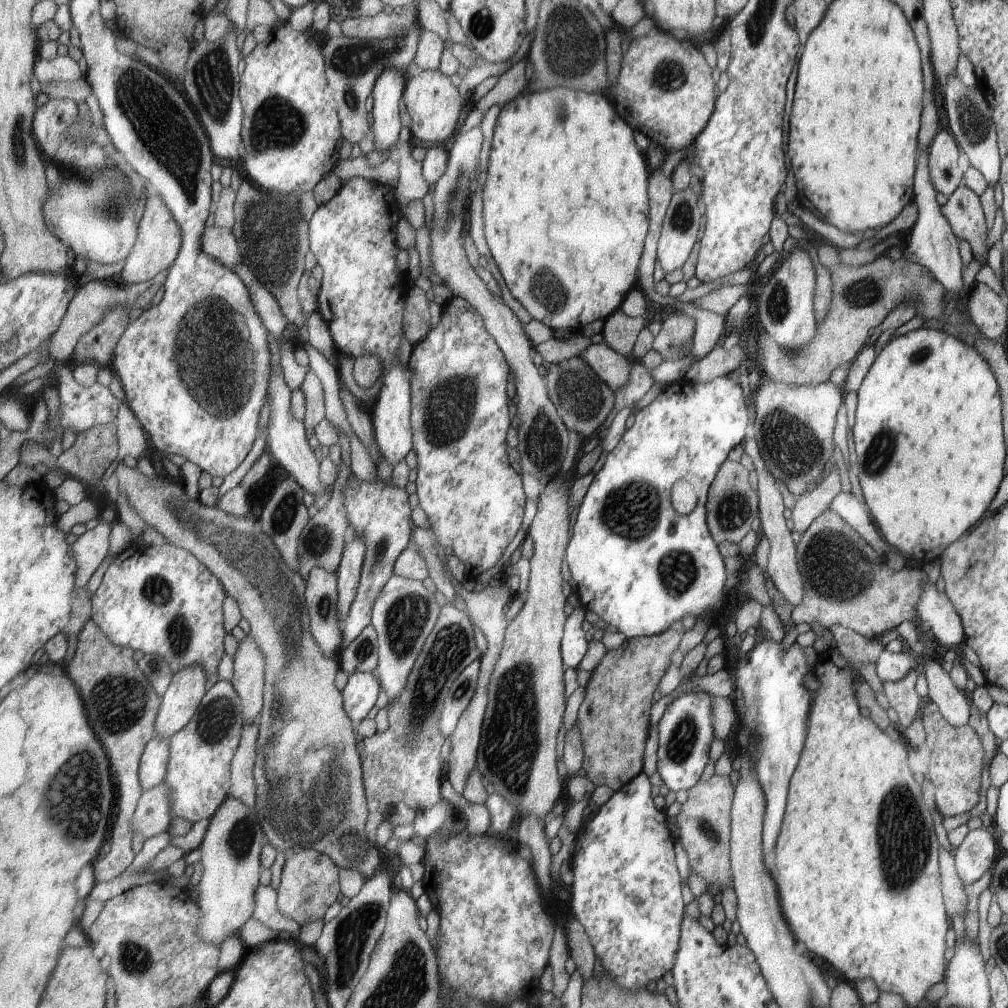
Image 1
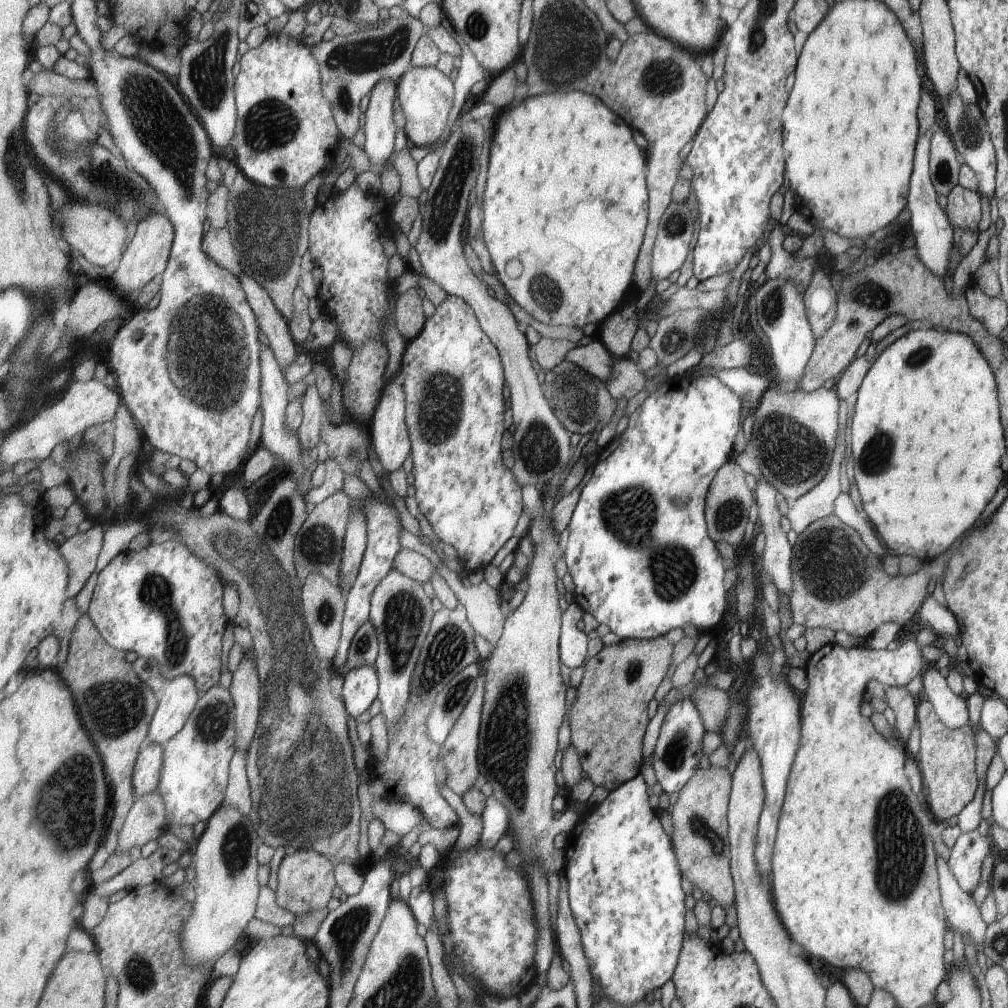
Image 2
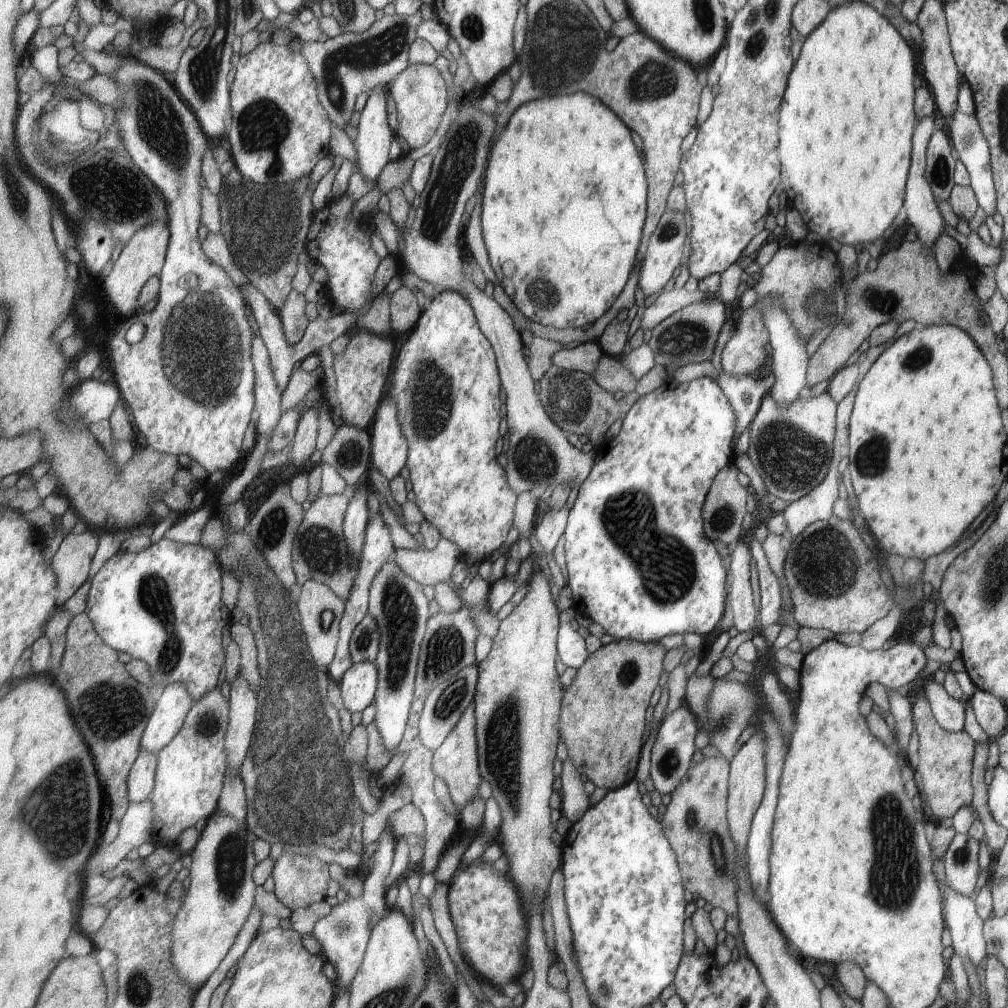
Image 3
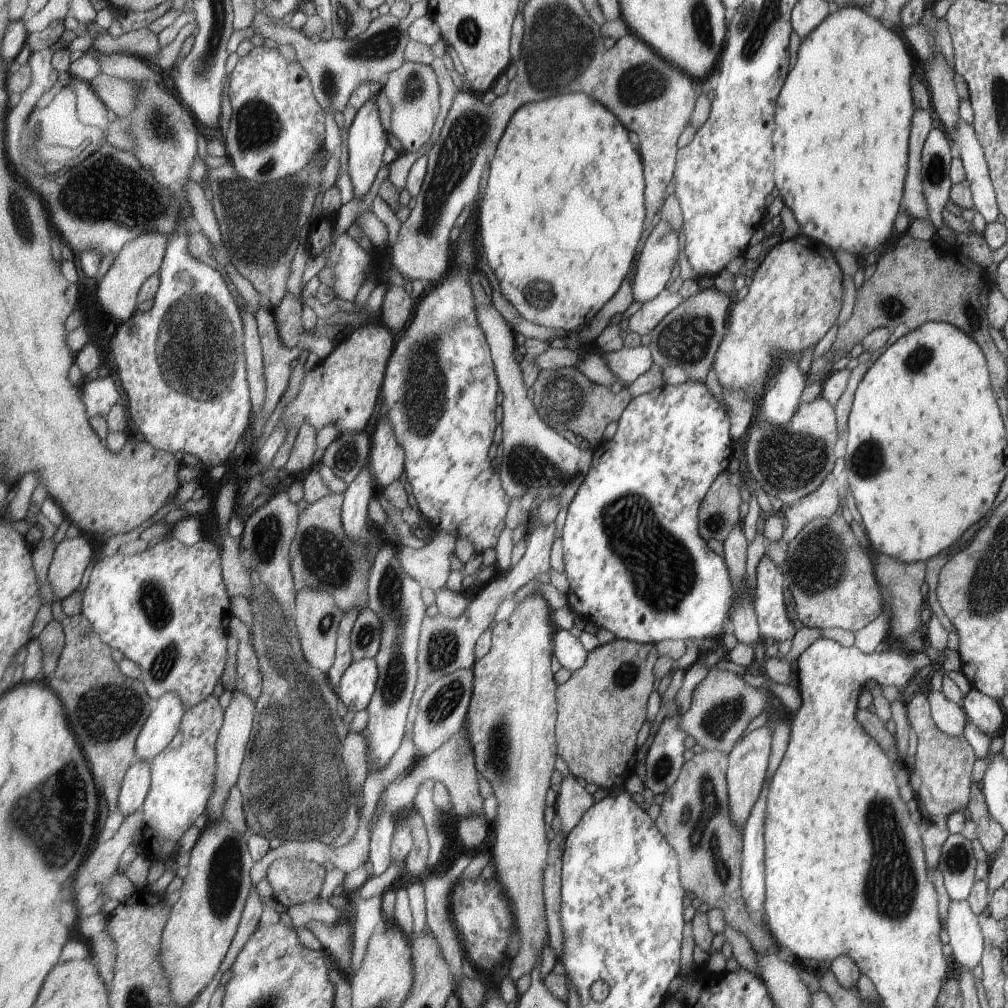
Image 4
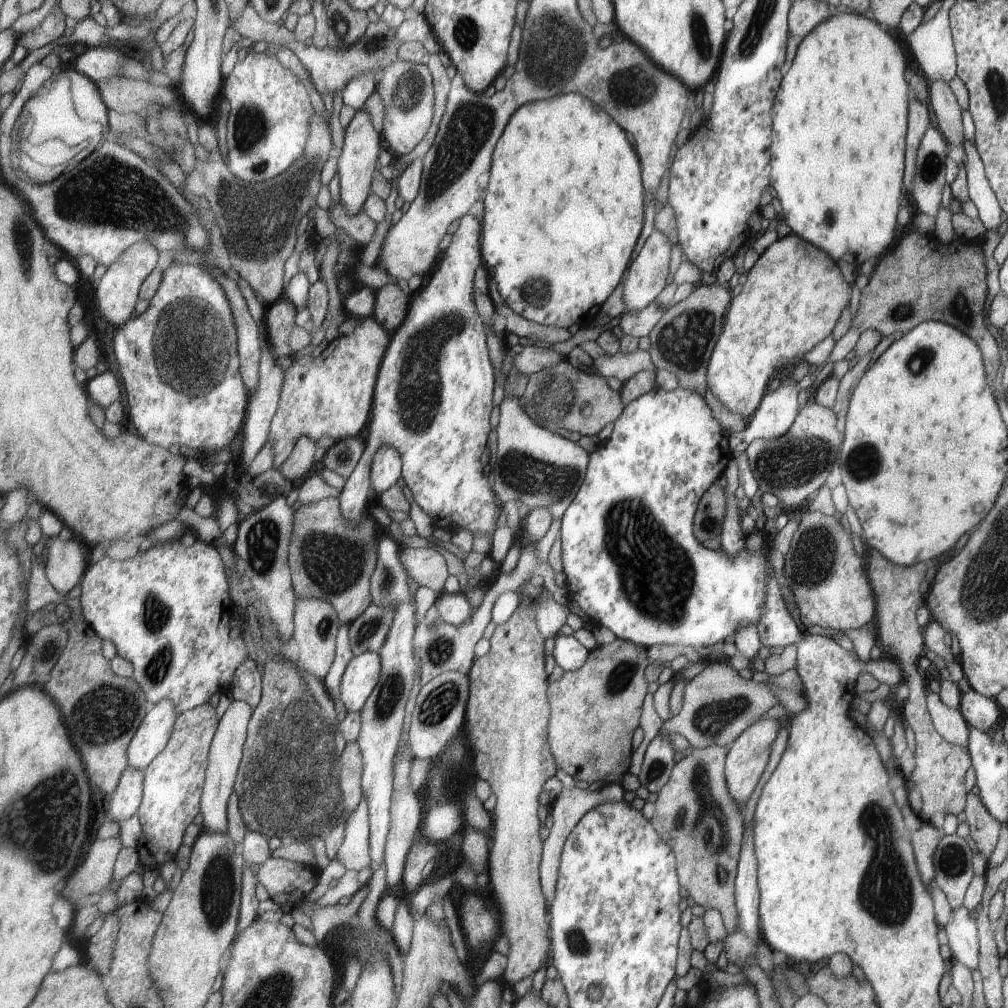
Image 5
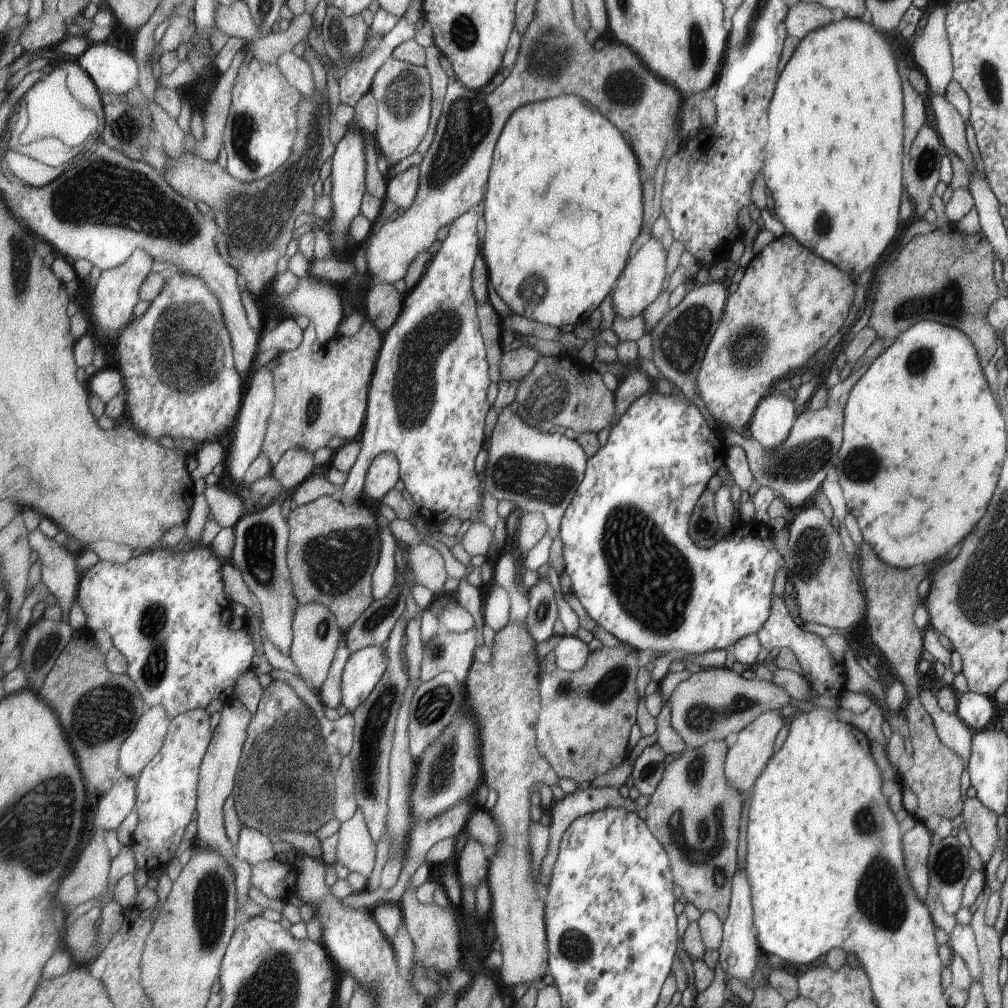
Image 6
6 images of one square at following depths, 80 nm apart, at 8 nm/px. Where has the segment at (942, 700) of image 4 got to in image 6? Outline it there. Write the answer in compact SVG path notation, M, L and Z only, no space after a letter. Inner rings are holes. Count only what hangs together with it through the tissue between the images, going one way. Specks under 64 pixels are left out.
M922 688L920 697L925 708L928 708L929 716L933 717L936 736L947 748L955 751L966 765L970 755L970 740L973 730L955 712L943 712L937 704L936 696L929 689Z

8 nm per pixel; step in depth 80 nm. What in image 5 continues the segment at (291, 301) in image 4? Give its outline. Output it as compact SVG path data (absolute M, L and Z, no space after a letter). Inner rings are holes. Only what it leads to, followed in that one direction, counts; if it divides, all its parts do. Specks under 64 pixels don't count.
M286 297L266 309L265 320L277 356L291 357L293 355L293 350L289 346L289 336L291 336L293 328L297 326L295 318L297 318L299 310L300 308L295 307L295 304Z

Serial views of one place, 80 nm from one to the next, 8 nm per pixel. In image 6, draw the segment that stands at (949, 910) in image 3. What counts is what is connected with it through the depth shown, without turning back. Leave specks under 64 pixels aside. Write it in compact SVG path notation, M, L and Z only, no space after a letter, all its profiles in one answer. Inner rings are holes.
M970 923L965 925L955 924L948 934L947 944L953 954L959 955L963 959L972 980L978 980L980 977L980 962L974 930Z

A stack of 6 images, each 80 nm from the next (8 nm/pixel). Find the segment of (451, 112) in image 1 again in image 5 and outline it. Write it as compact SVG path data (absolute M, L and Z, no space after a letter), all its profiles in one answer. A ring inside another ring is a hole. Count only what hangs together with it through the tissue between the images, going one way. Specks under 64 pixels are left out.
M397 59L381 71L376 91L383 95L386 106L385 148L394 159L413 152L428 135L436 112L436 86L430 66Z

